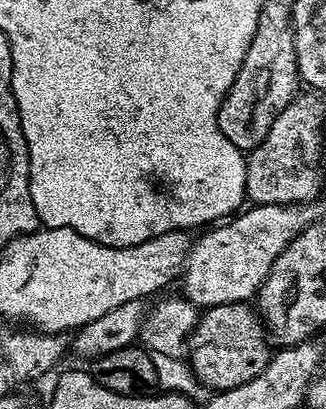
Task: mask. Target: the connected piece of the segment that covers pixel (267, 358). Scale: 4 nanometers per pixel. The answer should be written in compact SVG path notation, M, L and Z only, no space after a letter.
M231 302L207 307L197 317L196 327L193 328L192 337L188 340L186 361L194 372L194 376L198 376L198 380L202 380L202 384L206 384L209 391L219 392L238 388L238 384L246 384L254 380L254 376L262 373L266 364L271 362L273 353L270 335L259 313L248 302Z

